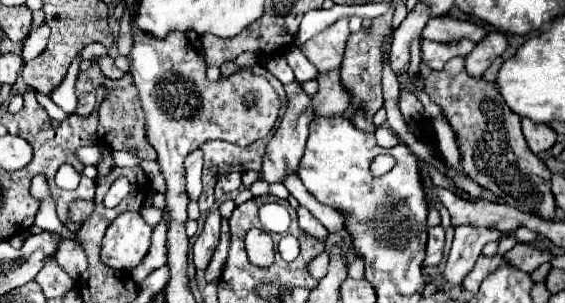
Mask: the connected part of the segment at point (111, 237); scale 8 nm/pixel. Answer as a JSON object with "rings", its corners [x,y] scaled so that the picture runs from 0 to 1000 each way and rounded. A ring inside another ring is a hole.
{"rings":[[[216,700],[188,759],[181,799],[184,871],[205,891],[234,891],[265,818],[269,752],[248,700]]]}

